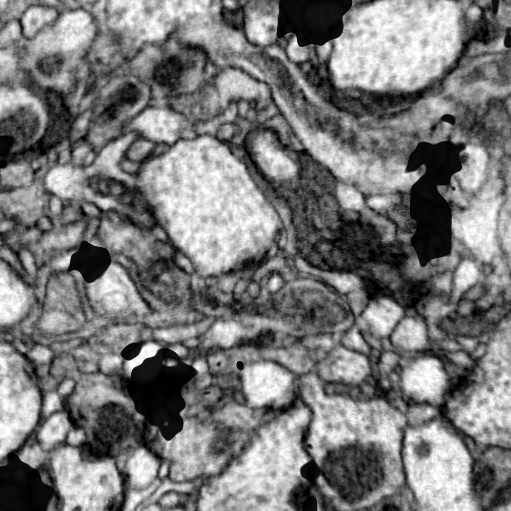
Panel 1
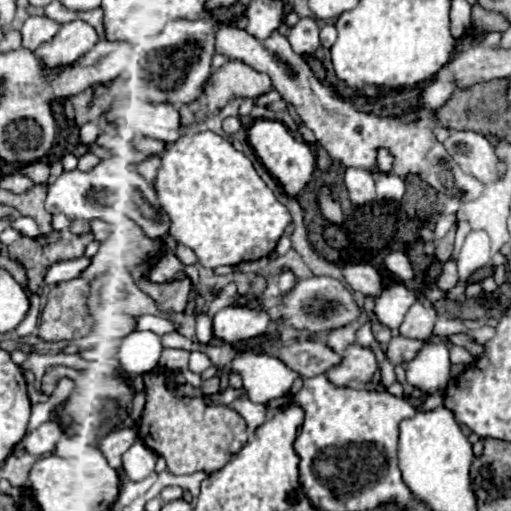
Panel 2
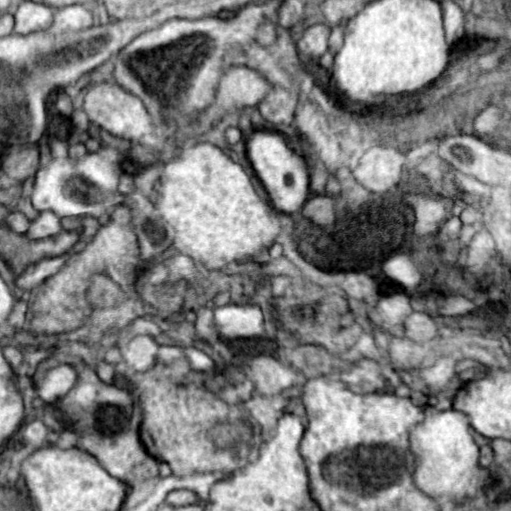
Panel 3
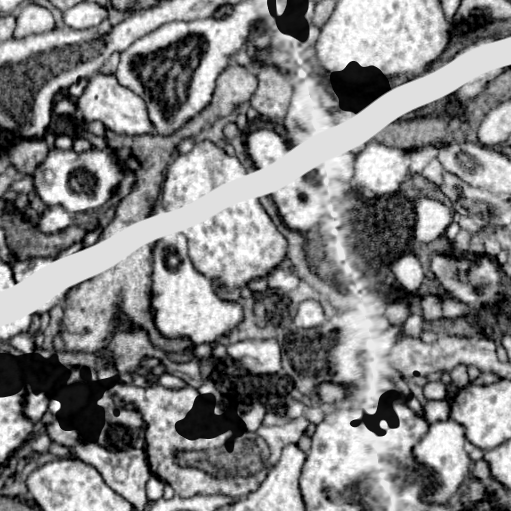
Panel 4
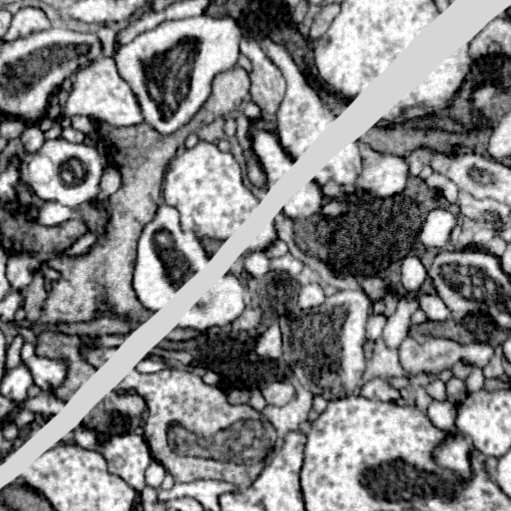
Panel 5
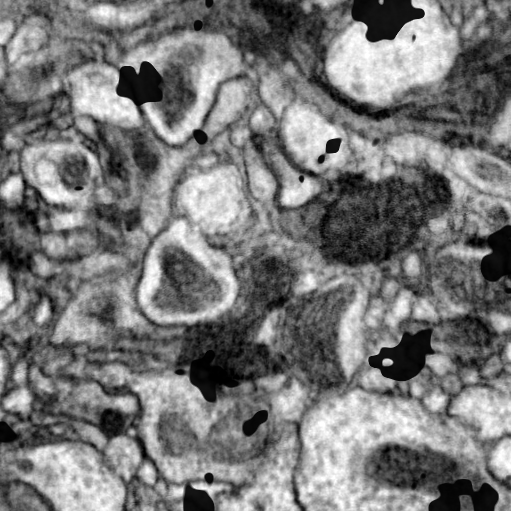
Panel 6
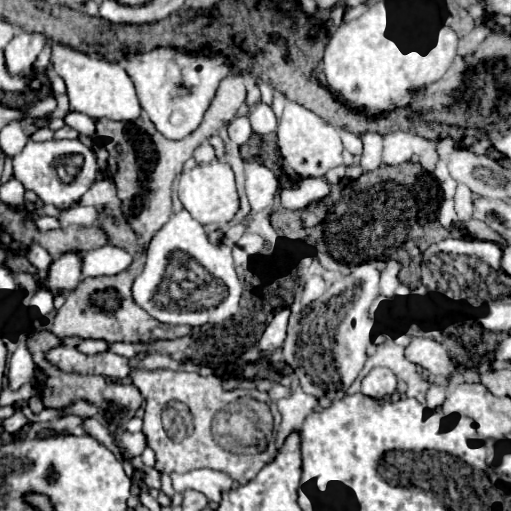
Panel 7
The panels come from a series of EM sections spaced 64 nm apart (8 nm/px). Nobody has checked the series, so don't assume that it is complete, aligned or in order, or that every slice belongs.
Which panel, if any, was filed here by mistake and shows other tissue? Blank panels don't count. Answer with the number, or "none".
none

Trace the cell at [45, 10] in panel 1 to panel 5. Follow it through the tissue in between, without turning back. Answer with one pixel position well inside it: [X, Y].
[27, 20]

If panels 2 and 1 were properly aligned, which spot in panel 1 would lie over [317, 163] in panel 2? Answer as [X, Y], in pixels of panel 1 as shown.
[305, 171]

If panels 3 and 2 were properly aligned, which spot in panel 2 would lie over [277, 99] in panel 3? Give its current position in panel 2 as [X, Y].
[274, 90]

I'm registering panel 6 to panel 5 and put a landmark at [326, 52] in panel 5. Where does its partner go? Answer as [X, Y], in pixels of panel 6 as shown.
[337, 62]

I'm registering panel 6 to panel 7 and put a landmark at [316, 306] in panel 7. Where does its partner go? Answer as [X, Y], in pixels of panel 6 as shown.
[314, 299]

